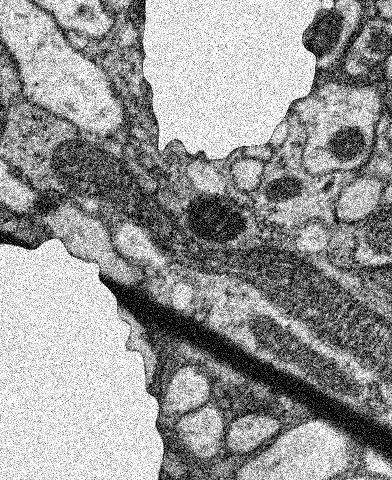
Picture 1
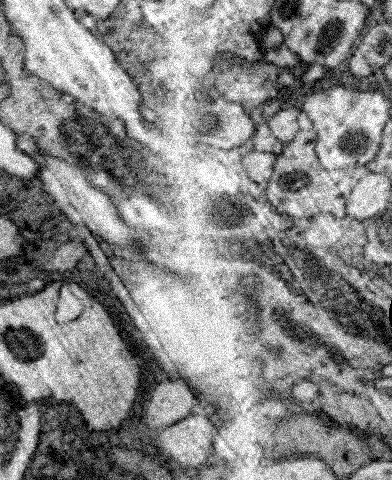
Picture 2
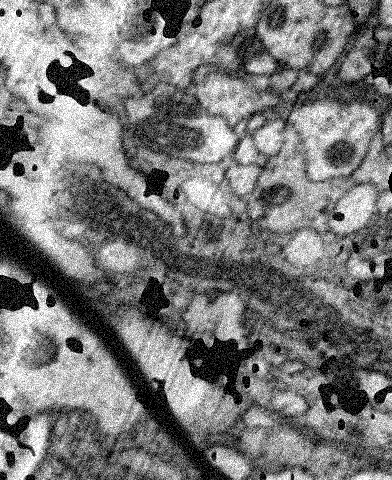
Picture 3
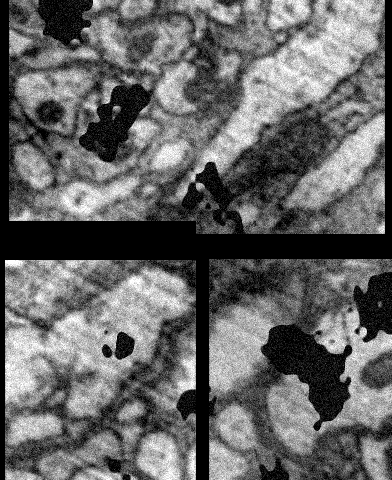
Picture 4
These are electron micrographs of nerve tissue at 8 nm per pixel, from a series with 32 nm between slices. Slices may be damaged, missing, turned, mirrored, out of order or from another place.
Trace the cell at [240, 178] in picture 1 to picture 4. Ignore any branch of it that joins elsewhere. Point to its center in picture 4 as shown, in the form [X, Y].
[143, 130]

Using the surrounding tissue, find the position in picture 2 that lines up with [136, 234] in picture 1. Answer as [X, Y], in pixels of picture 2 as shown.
[144, 208]

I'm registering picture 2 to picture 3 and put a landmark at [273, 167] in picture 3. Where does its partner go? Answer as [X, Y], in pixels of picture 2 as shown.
[289, 154]

